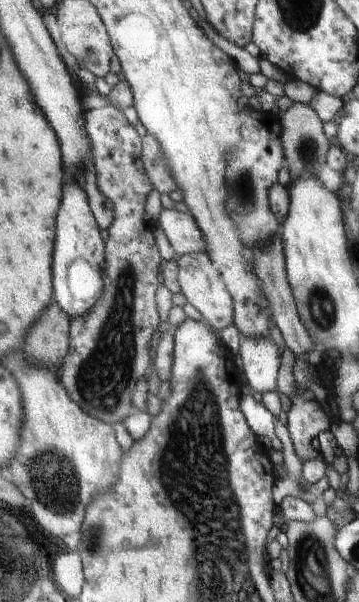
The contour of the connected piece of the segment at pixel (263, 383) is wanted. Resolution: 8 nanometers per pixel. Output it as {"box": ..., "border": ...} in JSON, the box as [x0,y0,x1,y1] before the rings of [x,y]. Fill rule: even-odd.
{"box":[239,338,282,394],"border":[[[241,338],[239,352],[242,358],[242,372],[246,384],[252,391],[264,394],[276,391],[282,362],[278,346],[272,339]]]}

